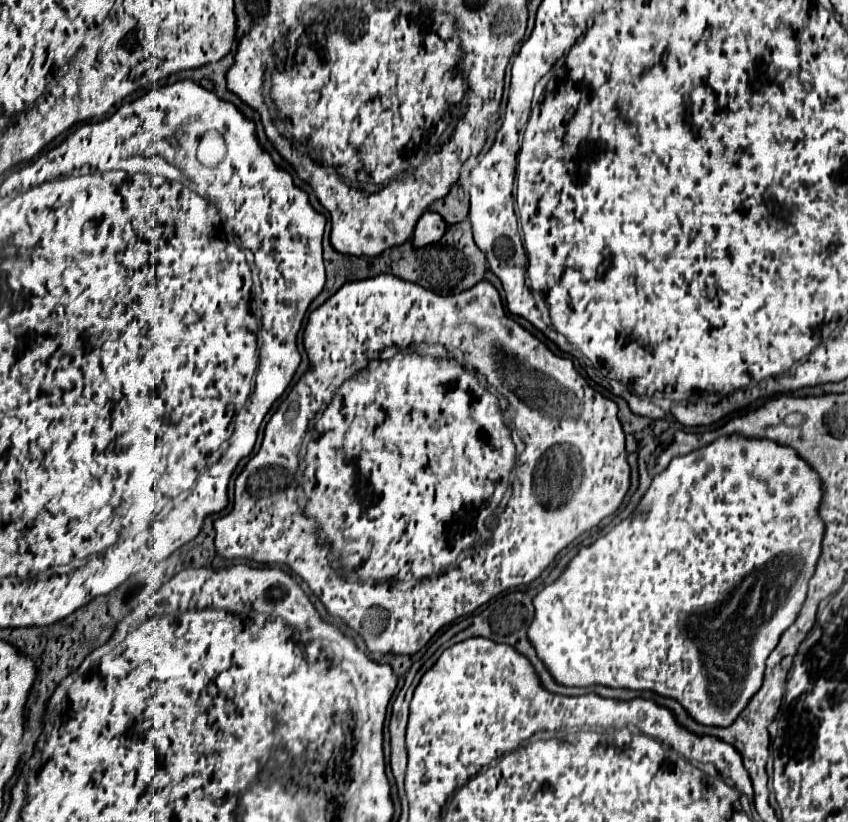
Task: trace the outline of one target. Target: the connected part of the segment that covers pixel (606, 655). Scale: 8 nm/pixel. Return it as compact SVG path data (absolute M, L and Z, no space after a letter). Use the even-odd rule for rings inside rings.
M732 435L732 439L716 439L710 445L696 449L694 453L688 453L684 457L676 457L670 461L670 465L660 475L654 477L648 493L642 497L640 505L636 507L636 511L630 519L624 519L608 535L604 535L598 541L594 541L592 545L584 547L580 551L580 555L576 557L576 563L572 563L574 567L570 565L558 577L558 581L544 587L534 597L536 615L534 615L534 621L528 629L528 637L532 639L540 659L550 669L552 677L562 685L568 685L568 687L572 687L572 685L580 685L580 687L584 687L584 685L608 685L608 687L628 687L628 689L636 689L636 691L652 689L658 695L678 699L696 721L700 721L704 725L728 727L728 723L732 723L736 719L736 715L746 707L748 699L760 689L768 655L778 645L778 637L794 623L794 619L800 611L800 605L806 597L808 579L812 577L816 559L820 555L820 543L822 543L822 533L824 533L824 525L820 523L820 517L818 517L820 499L822 499L822 485L820 485L818 475L796 455L796 451L792 451L790 447L778 445L774 441L736 439L736 435ZM746 577L750 577L748 595L752 593L752 597L754 597L752 609L748 609L748 613L750 613L748 625L744 625L744 619L746 619L744 611L746 609L742 609L742 607L746 607L748 595L742 597L740 603L736 603L738 607L732 609L732 615L726 613L726 609L724 609L728 605L728 599L734 593L734 589Z

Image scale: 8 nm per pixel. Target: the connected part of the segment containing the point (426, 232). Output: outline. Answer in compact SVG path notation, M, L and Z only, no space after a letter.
M424 213L414 229L416 247L424 247L428 243L438 241L446 231L446 221L440 213Z

